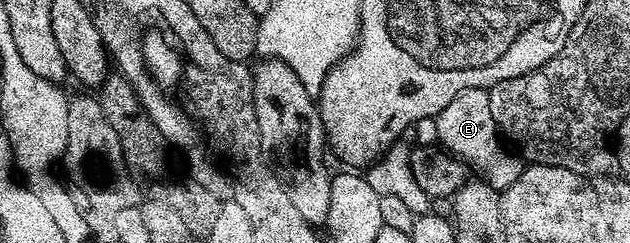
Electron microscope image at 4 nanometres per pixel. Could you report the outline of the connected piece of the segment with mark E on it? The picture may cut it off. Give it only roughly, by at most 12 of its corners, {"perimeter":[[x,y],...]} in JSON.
{"perimeter":[[487,89],[435,115],[441,146],[501,192],[522,175]]}

